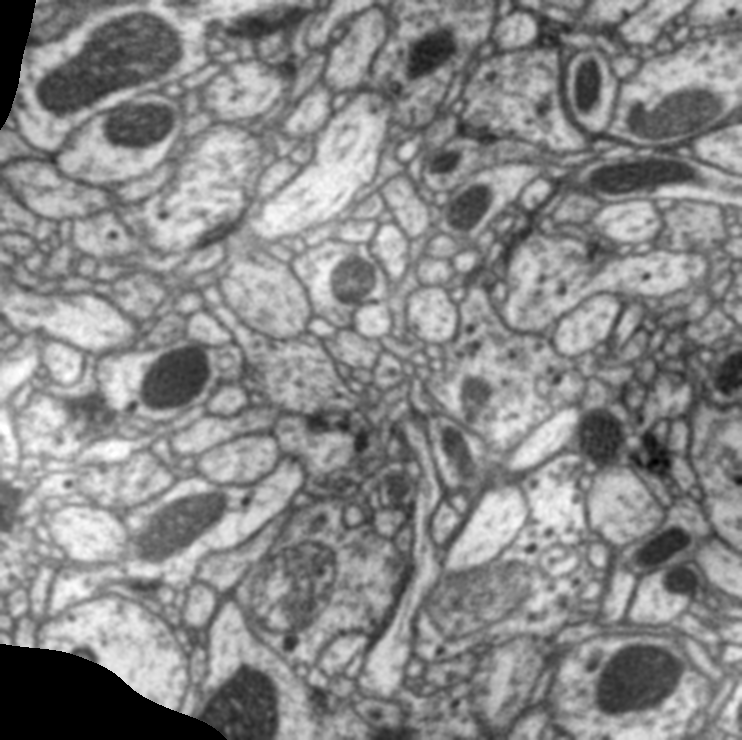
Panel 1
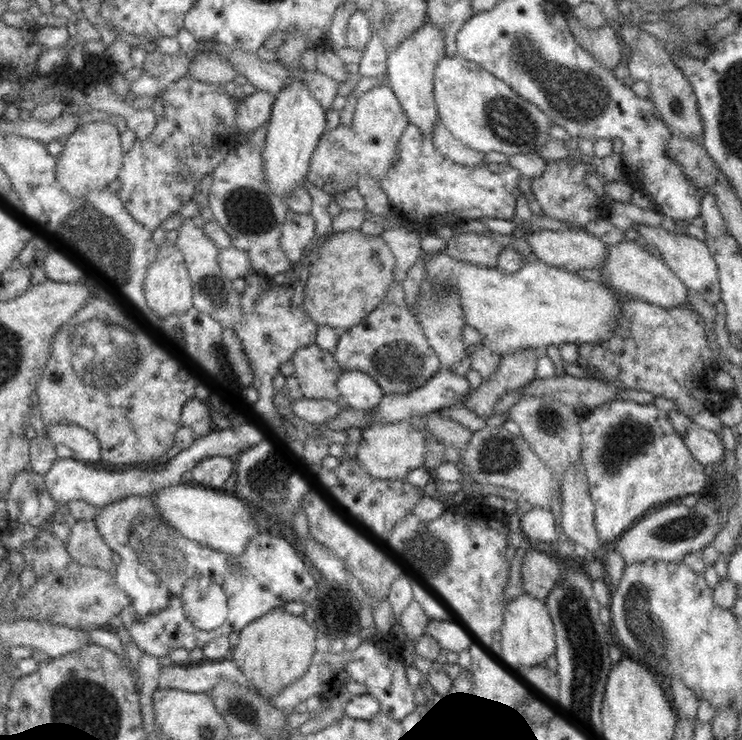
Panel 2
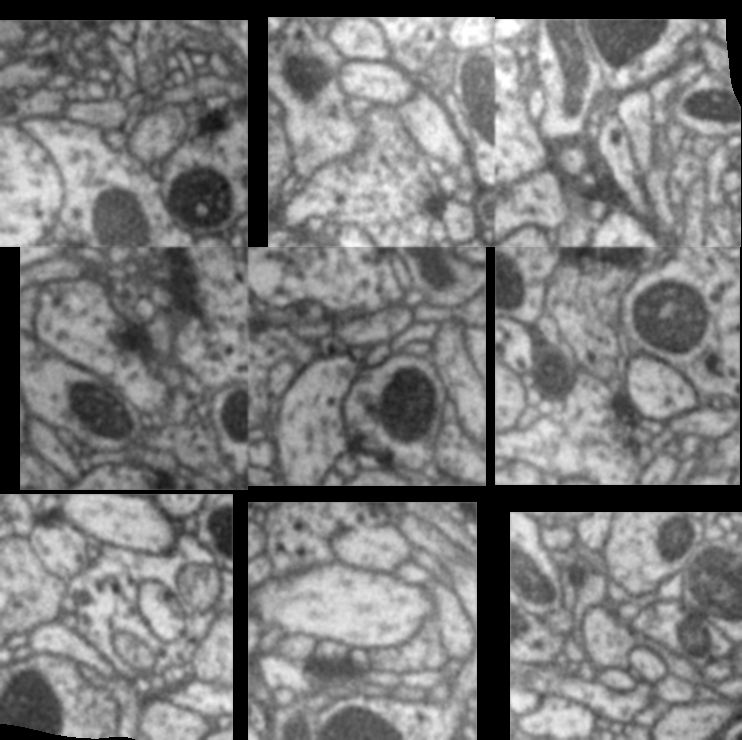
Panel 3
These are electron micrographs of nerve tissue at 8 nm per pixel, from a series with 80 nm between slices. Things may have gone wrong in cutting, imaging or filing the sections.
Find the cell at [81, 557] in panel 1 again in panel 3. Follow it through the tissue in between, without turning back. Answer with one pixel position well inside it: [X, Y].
[157, 135]

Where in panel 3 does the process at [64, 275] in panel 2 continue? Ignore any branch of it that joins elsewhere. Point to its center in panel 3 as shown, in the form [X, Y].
[355, 39]

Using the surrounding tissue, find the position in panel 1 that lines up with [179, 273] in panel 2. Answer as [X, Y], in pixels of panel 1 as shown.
[228, 448]

